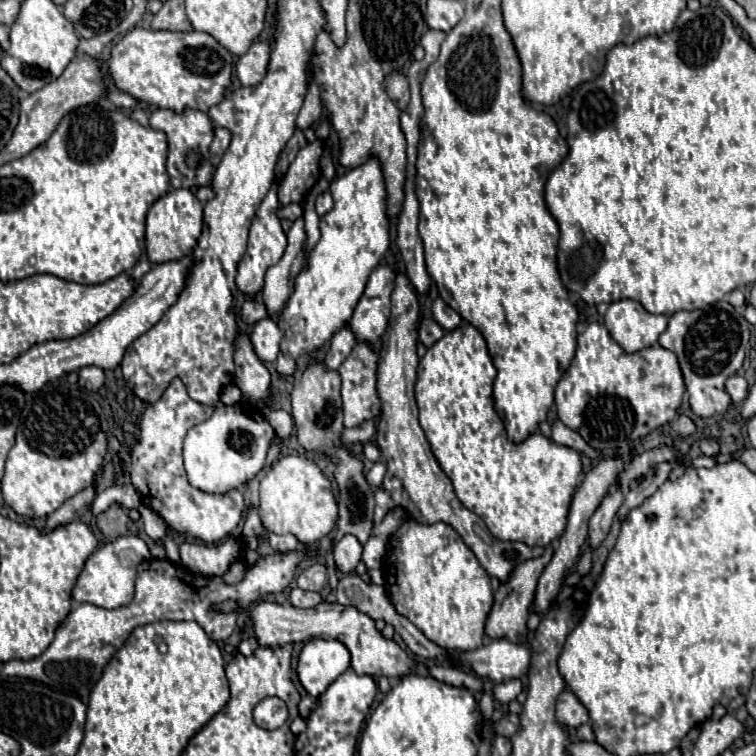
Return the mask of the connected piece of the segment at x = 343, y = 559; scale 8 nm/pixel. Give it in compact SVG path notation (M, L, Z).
M343 535L341 541L333 549L337 569L341 573L353 573L357 563L361 561L361 551L363 551L363 547L355 535Z

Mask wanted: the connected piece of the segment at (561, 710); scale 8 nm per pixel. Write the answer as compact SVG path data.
M563 691L557 699L557 719L565 725L565 727L579 727L589 723L589 713L585 709L585 705L577 699L577 695L573 691Z

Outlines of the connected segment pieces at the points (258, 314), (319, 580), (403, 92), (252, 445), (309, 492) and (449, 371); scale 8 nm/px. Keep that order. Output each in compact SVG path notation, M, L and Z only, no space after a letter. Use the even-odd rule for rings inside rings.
M247 299L247 301L243 303L243 307L241 307L241 319L243 319L245 323L253 325L253 323L265 319L265 317L267 317L267 309L265 309L265 305L263 305L261 301L257 301L257 299Z
M315 563L309 569L305 569L297 577L297 585L299 585L299 589L305 589L305 591L321 591L327 585L327 569L325 569L325 565Z
M393 71L393 75L389 75L389 79L387 79L387 87L389 87L389 97L397 103L397 107L401 111L405 111L407 103L409 103L409 83L407 83L407 77L401 75L399 71Z
M245 403L231 407L217 405L213 415L193 427L183 443L183 459L187 481L205 493L225 493L229 489L241 489L249 483L265 465L267 449L275 439L273 427L263 419L257 409L245 409Z
M283 455L273 463L261 479L259 507L267 531L277 535L291 533L305 545L313 545L327 537L335 529L339 517L329 477L311 459L299 455Z
M461 323L461 327L447 331L427 349L425 357L419 361L415 385L419 423L427 435L427 441L431 443L433 455L451 479L461 503L477 513L497 539L521 541L531 547L547 547L565 531L571 497L575 493L577 477L581 473L579 453L553 443L541 433L535 433L525 443L511 443L507 439L503 421L493 409L495 375L497 371L491 363L487 343L473 325Z

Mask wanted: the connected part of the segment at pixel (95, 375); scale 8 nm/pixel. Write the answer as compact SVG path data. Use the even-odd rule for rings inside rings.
M83 367L79 371L79 385L87 391L97 391L105 383L105 373L101 367Z

